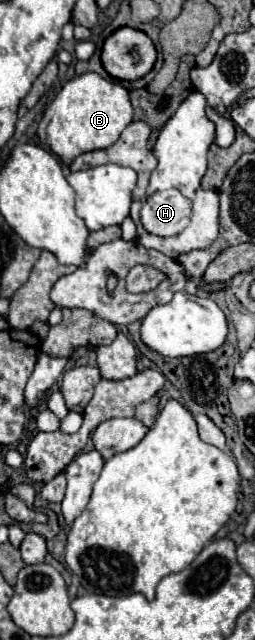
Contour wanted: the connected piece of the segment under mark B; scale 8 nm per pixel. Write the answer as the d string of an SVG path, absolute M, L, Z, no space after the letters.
M84 73L66 81L62 91L48 105L38 125L38 137L42 143L50 145L50 149L60 155L66 165L70 165L80 153L106 149L116 143L130 121L132 103L128 99L128 91L116 83L106 81L98 73Z

